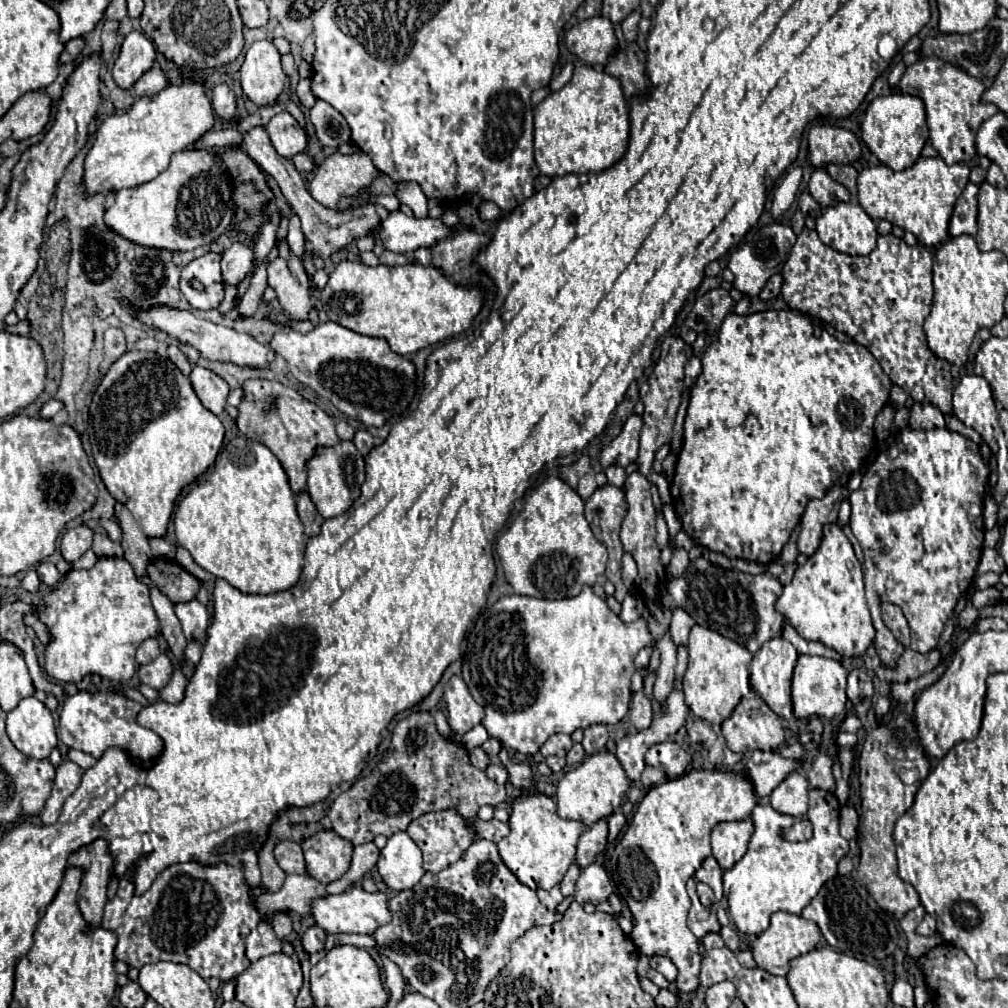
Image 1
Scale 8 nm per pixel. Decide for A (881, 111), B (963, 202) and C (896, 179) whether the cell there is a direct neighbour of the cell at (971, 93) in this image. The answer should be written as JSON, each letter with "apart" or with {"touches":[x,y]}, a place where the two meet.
{"A":{"touches":[924,108]},"B":"apart","C":{"touches":[954,163]}}

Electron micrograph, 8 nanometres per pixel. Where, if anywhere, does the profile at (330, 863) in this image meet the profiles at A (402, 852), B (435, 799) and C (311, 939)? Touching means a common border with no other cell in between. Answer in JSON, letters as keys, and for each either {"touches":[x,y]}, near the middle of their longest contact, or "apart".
{"A":"apart","B":{"touches":[342,836]},"C":"apart"}

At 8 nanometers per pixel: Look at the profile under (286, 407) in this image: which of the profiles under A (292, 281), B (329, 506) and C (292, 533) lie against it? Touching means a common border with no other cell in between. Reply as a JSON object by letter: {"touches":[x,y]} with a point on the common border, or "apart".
{"A":"apart","B":{"touches":[313,456]},"C":{"touches":[272,454]}}

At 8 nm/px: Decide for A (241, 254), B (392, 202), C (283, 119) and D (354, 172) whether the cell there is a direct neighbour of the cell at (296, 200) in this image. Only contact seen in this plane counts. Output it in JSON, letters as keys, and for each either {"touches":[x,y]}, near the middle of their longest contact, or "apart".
{"A":"apart","B":{"touches":[381,205]},"C":{"touches":[274,147]},"D":{"touches":[320,202]}}

